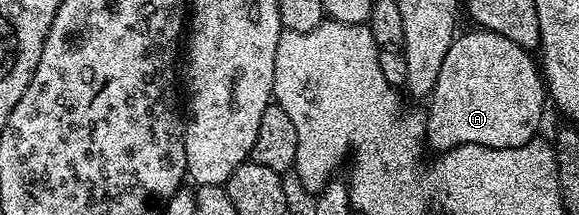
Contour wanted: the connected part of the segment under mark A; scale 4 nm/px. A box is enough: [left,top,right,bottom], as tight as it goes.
[424,30,548,154]

